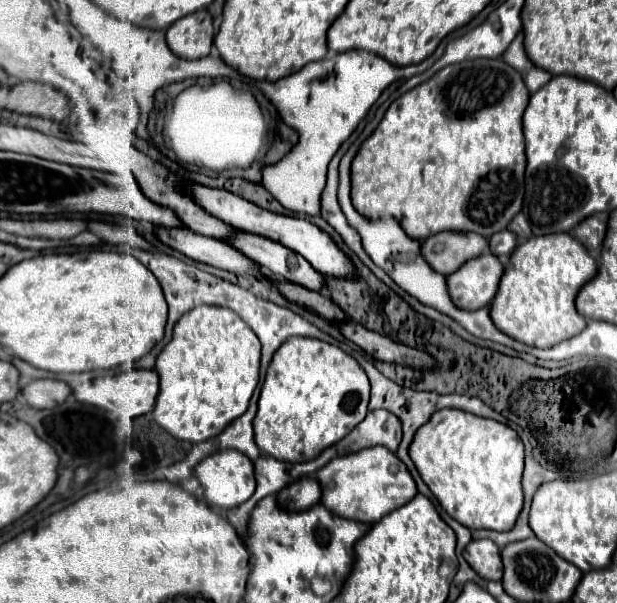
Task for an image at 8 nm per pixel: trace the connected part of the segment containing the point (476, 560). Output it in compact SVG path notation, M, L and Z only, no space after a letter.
M479 539L471 541L471 545L465 549L467 563L487 581L501 581L503 577L503 561L501 561L501 549L489 541Z

